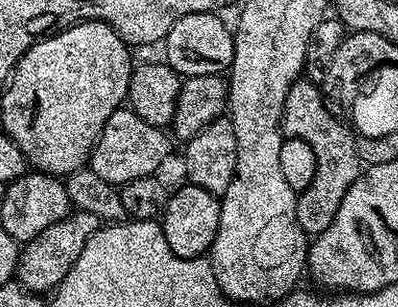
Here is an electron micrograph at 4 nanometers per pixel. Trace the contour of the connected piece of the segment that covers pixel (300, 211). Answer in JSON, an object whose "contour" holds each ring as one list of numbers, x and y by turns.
{"contour":[[299,78,287,90,287,98,281,115,281,131,286,137,297,136,311,150,315,150,317,169,315,178,311,178,311,186,299,193,297,198,297,221,304,230,306,237,316,238,335,218,339,210,339,202,343,202,343,194,351,190,357,177,363,171,363,165,357,153,357,136,351,131,350,125,333,117,328,108,327,97,314,81]]}

